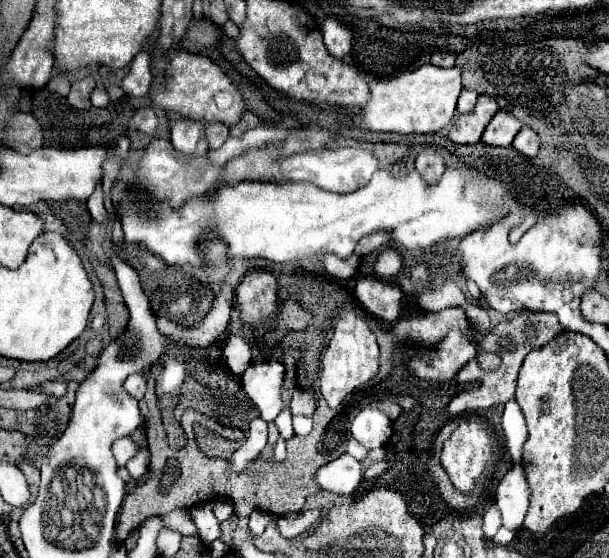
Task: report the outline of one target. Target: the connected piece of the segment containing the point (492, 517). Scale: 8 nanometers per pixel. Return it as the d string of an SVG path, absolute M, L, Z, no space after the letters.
M489 505L483 511L483 531L489 539L493 539L493 535L497 533L497 529L501 527L501 513L497 509L497 505Z

